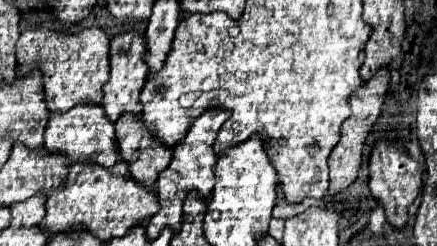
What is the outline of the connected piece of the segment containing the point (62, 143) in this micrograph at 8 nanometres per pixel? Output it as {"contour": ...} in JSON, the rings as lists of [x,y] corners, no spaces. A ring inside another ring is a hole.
{"contour":[[[79,104],[69,112],[51,114],[49,124],[45,128],[45,148],[47,152],[59,152],[61,156],[67,156],[71,164],[81,160],[93,160],[99,166],[111,168],[119,160],[115,126],[107,120],[103,108],[93,104]]]}

